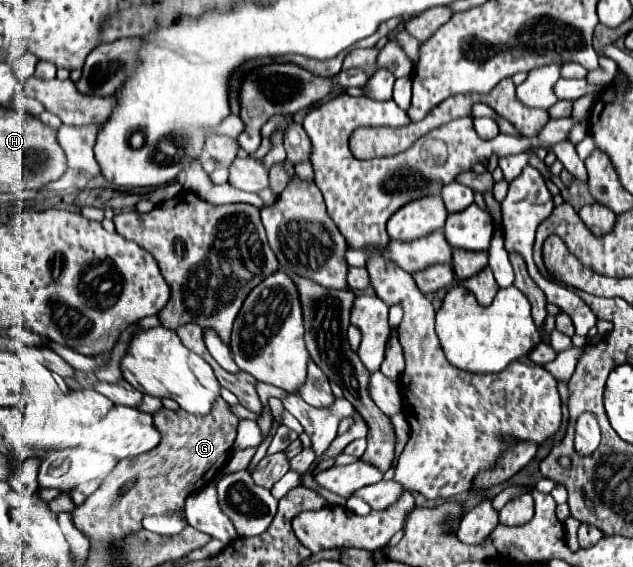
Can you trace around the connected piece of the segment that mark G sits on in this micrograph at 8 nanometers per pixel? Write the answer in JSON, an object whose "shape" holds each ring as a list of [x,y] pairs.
{"shape":[[[217,398],[207,416],[161,408],[153,412],[153,424],[161,432],[161,444],[141,456],[119,460],[97,492],[87,496],[81,506],[75,506],[73,524],[89,542],[125,540],[129,532],[143,528],[141,520],[145,516],[181,510],[189,494],[205,488],[223,470],[231,454],[239,418],[223,398]]]}

